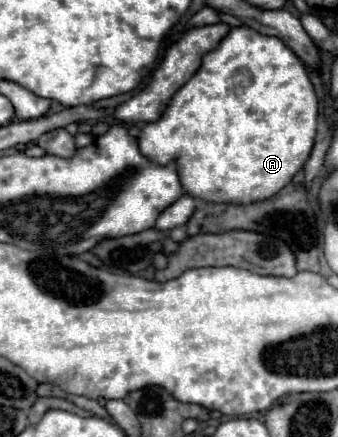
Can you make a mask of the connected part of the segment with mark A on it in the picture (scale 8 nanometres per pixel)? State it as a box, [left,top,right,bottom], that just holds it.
[140,26,318,204]

